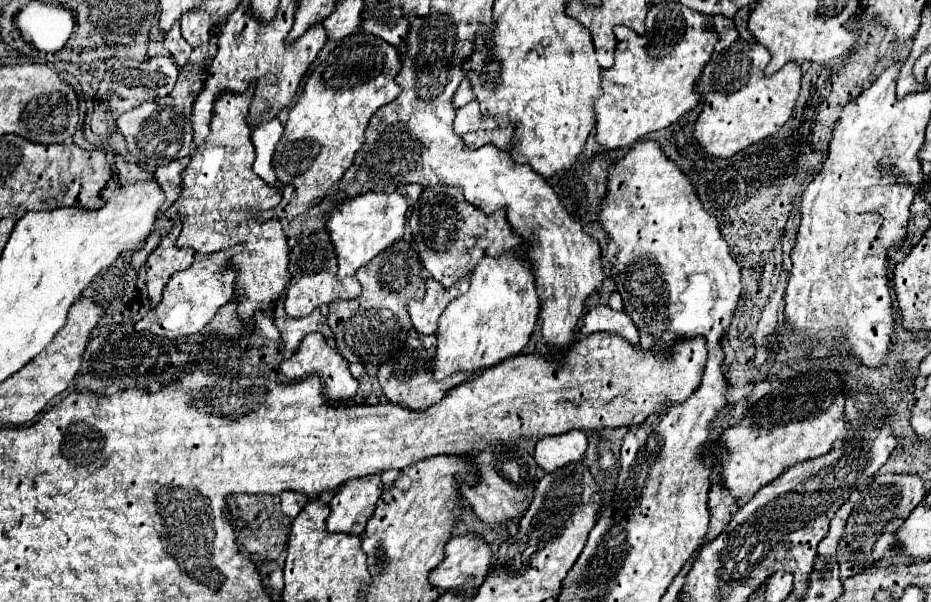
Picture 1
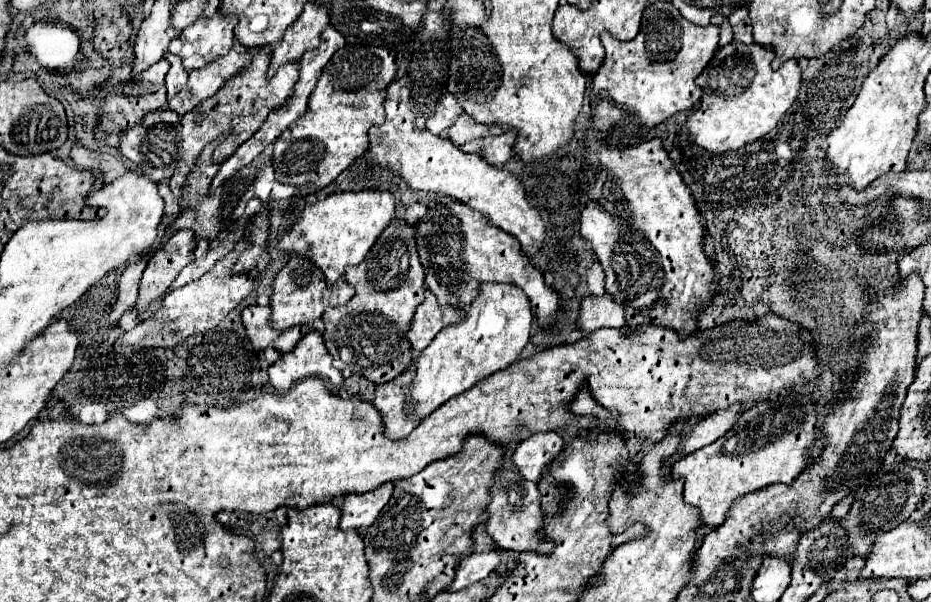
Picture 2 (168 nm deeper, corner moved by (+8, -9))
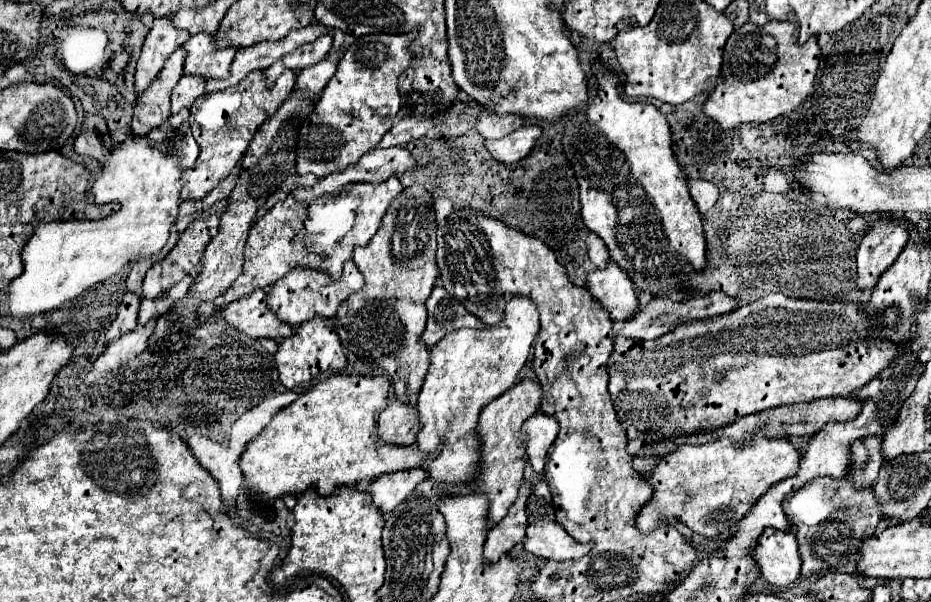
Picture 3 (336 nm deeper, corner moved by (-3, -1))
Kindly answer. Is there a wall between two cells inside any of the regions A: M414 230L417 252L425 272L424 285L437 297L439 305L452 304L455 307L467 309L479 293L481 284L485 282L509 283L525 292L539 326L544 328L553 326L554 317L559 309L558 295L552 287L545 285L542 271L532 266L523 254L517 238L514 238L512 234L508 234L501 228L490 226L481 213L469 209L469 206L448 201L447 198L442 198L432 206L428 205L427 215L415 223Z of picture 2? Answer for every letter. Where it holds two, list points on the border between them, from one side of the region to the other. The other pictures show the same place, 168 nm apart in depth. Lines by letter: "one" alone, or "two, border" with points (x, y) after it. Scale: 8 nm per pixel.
A: one

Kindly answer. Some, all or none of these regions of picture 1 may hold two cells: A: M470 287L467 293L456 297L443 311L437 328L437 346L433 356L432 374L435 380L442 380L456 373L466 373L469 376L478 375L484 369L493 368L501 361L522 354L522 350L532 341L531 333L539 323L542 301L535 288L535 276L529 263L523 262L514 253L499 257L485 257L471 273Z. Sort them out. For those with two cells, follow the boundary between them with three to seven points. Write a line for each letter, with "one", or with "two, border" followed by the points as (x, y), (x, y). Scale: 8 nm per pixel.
A: one

